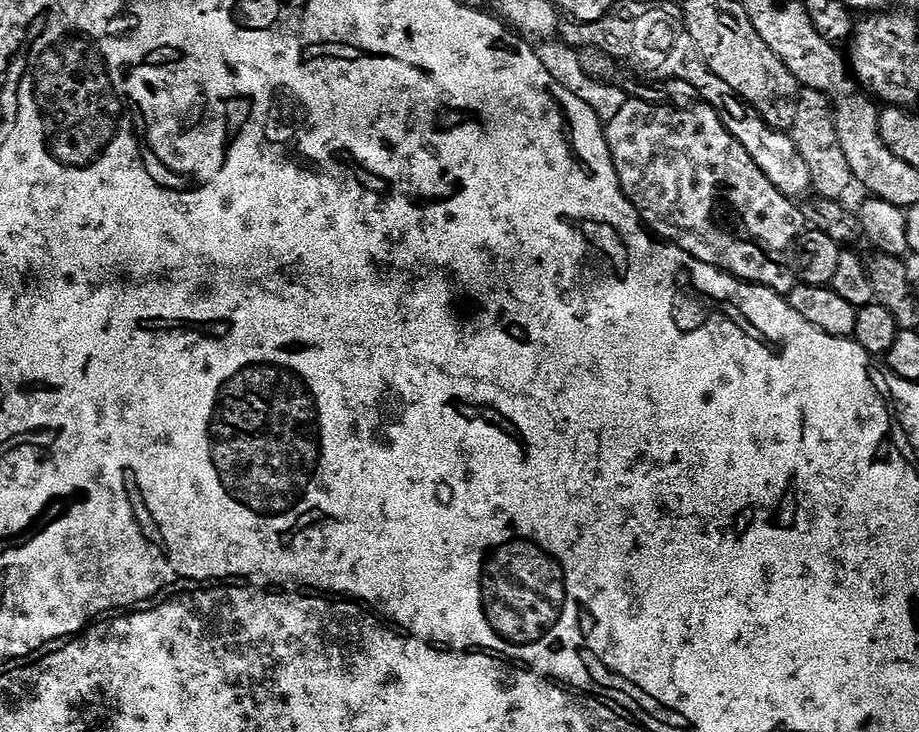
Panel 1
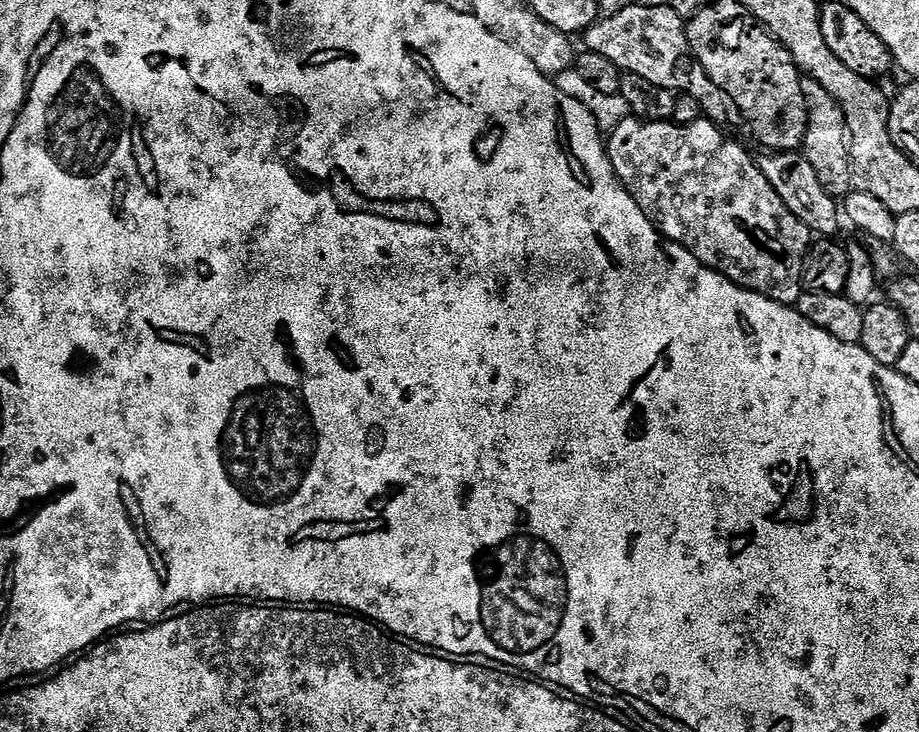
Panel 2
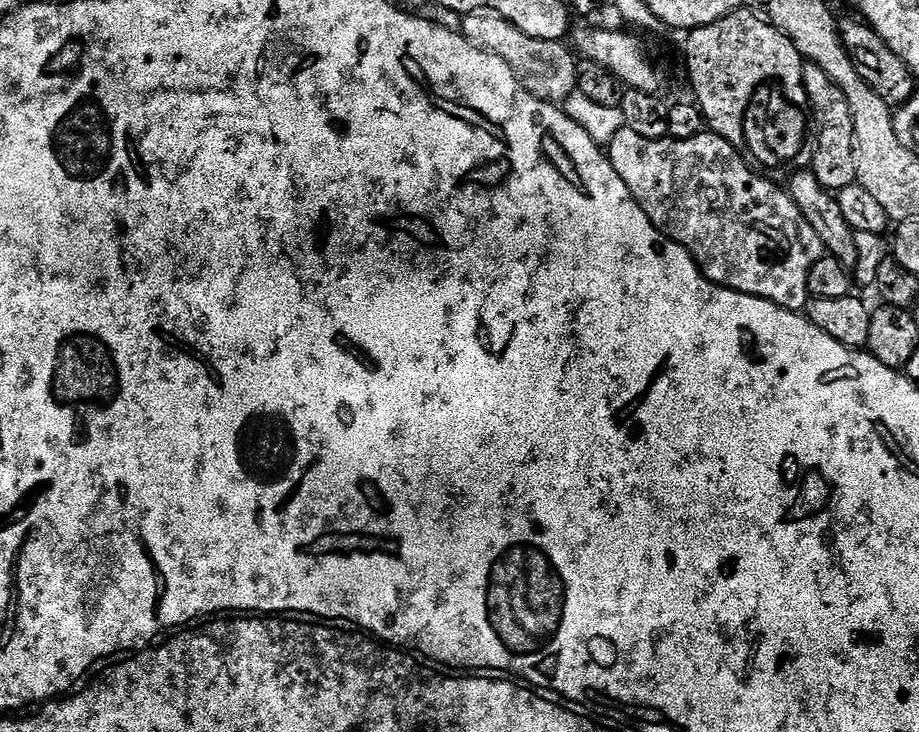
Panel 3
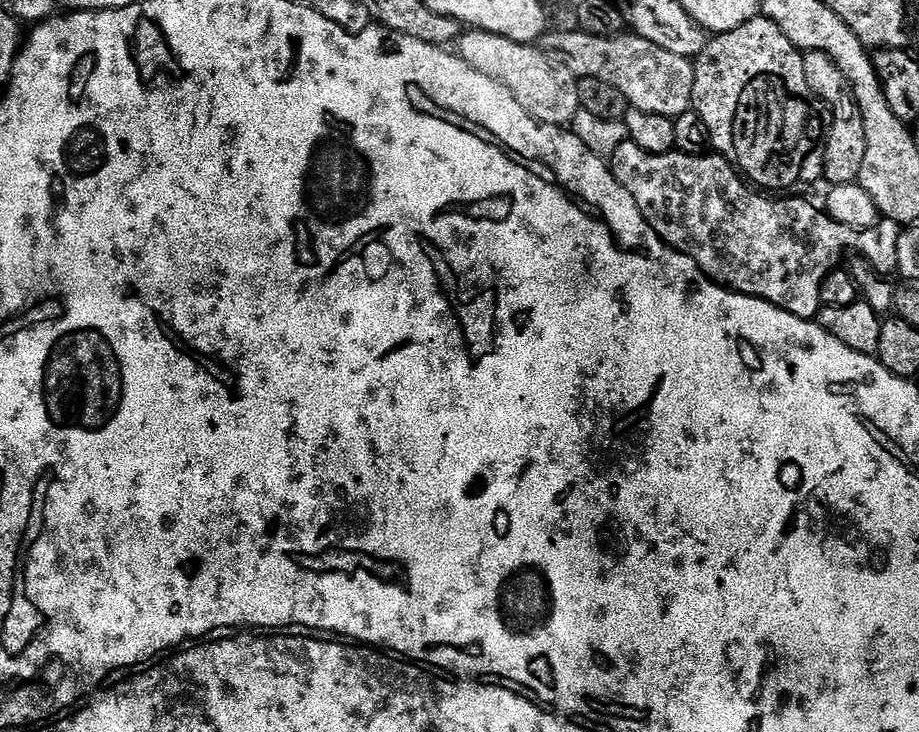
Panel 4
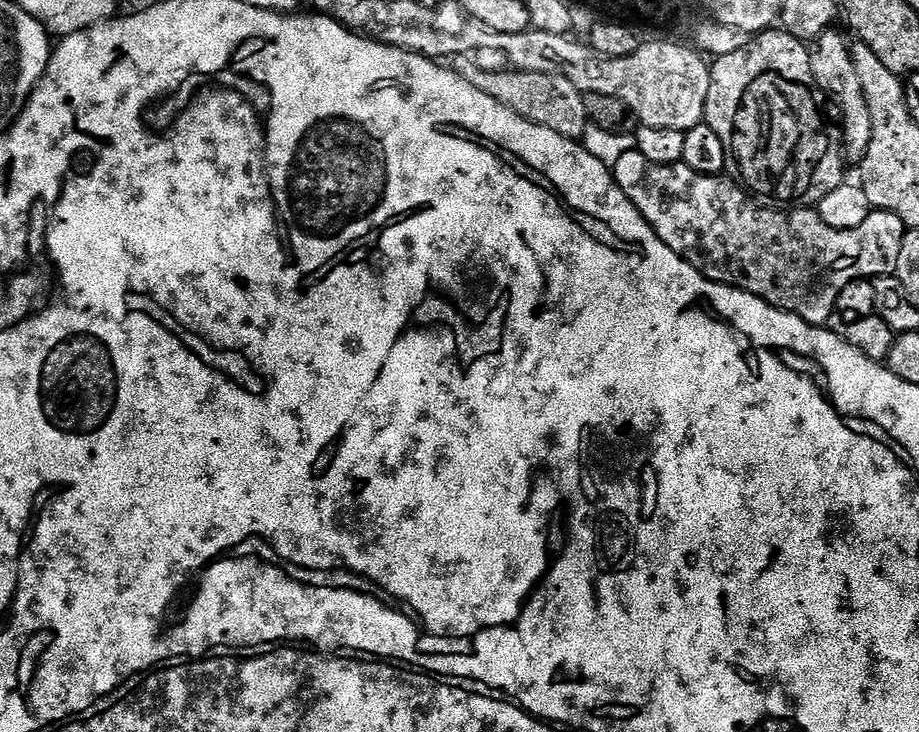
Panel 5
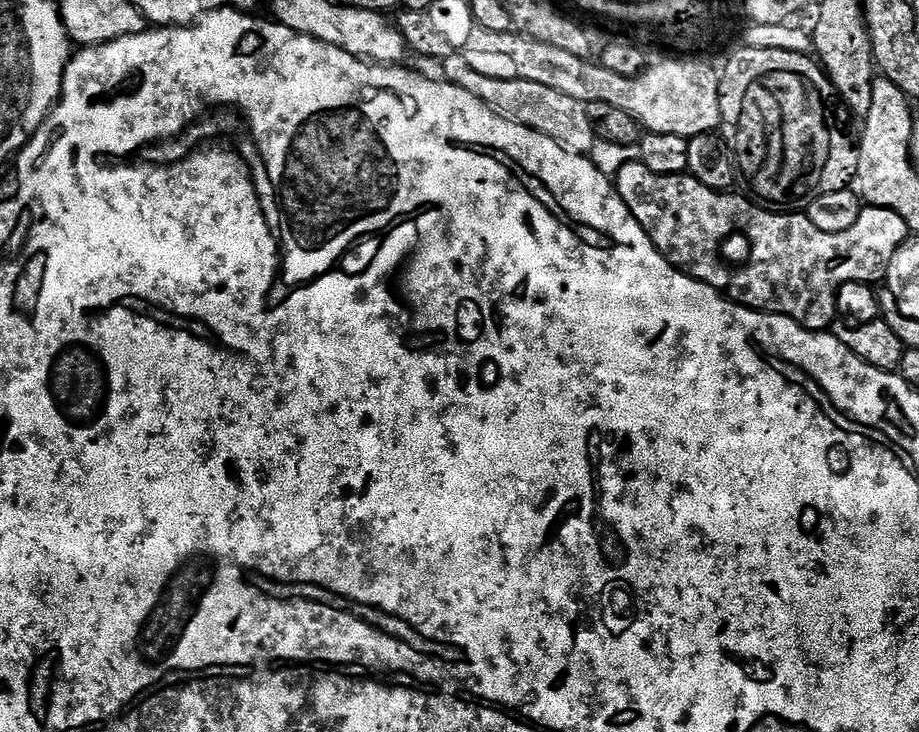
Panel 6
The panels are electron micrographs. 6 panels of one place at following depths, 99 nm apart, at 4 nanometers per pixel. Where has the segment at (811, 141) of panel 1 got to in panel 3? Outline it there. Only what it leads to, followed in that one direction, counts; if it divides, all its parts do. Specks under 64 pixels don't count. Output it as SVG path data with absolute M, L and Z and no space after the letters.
M805 63L802 70L802 82L808 100L812 103L815 119L818 121L816 147L812 154L810 171L816 175L823 188L833 194L838 194L846 186L856 183L854 114L850 110L850 102L842 86L838 86L838 82L834 82L834 78L830 78L830 74L822 70L822 66Z

